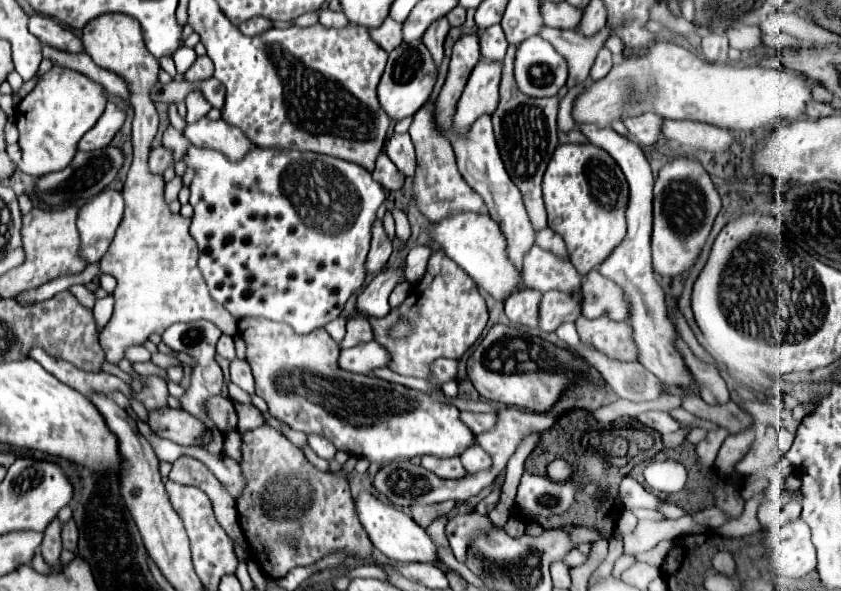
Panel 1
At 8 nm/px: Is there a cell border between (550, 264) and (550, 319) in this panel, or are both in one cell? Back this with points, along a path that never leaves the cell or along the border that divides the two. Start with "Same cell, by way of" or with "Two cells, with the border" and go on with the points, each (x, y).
Two cells, with the border (542, 293), (547, 293), (549, 290), (558, 290), (563, 291), (564, 293), (576, 294), (578, 297)

